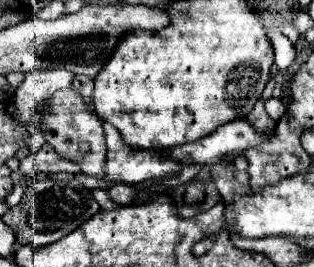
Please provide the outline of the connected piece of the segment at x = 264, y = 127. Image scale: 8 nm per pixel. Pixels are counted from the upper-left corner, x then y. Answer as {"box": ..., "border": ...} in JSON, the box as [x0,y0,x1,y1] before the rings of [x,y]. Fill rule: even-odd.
{"box":[247,96,276,134],"border":[[[260,96],[257,99],[252,112],[247,116],[248,120],[254,125],[256,131],[260,134],[266,134],[275,128],[276,122],[265,112],[265,101]]]}

